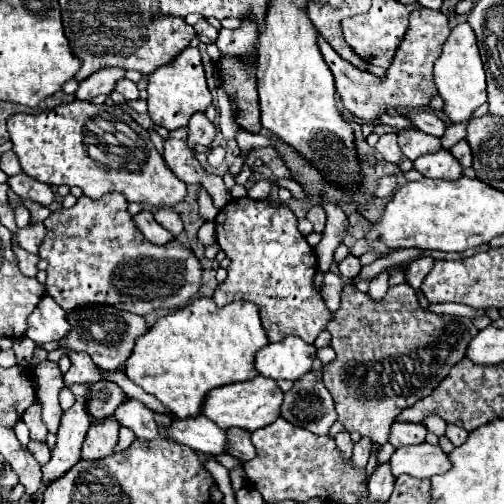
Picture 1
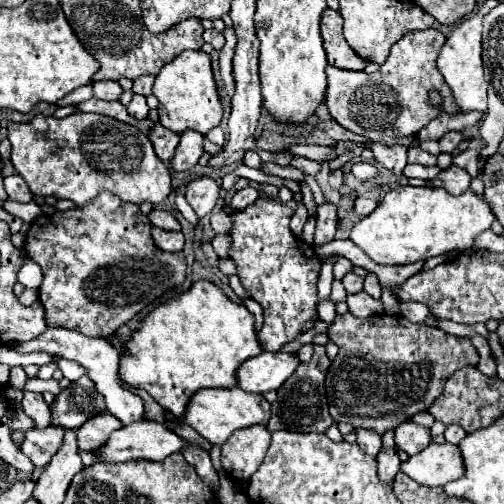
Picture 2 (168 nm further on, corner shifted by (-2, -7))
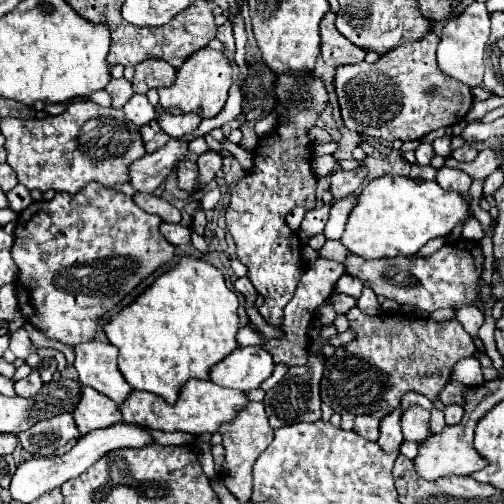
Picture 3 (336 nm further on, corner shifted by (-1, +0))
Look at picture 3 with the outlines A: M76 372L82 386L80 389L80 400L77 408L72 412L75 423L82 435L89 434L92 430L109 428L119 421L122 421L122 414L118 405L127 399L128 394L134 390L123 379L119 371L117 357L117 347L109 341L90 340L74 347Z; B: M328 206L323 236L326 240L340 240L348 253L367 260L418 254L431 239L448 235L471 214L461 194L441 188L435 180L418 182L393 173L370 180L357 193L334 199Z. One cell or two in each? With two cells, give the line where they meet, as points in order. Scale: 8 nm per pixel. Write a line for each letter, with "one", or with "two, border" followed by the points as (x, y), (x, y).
A: two, border (82, 385), (84, 384), (100, 391), (117, 405)
B: two, border (357, 193), (354, 204), (346, 218), (340, 239)

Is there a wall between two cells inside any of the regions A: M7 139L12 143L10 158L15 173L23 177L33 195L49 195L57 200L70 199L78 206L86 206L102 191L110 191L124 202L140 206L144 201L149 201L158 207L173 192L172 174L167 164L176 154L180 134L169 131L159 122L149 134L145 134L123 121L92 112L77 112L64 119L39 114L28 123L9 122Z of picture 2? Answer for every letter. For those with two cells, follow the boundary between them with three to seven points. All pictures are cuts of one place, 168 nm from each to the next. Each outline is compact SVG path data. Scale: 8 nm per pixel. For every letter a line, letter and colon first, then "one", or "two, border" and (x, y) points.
A: two, border (148, 134), (147, 137), (153, 146), (153, 151), (161, 160), (167, 163)

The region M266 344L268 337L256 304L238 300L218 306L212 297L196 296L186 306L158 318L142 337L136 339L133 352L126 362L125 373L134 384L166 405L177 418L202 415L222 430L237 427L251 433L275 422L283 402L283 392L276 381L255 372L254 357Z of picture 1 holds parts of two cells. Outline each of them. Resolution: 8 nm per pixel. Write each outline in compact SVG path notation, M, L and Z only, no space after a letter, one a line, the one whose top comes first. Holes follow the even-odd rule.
M196 296L186 306L158 318L142 337L136 339L133 352L126 362L125 373L134 384L166 405L177 418L186 419L200 415L203 400L210 390L259 376L255 372L254 357L266 344L268 337L256 304L238 300L218 306L212 297Z
M259 375L245 382L224 384L210 390L203 400L200 415L212 420L214 425L222 430L227 431L232 427L237 427L249 430L251 433L275 422L279 418L282 402L283 392L280 391L276 381Z

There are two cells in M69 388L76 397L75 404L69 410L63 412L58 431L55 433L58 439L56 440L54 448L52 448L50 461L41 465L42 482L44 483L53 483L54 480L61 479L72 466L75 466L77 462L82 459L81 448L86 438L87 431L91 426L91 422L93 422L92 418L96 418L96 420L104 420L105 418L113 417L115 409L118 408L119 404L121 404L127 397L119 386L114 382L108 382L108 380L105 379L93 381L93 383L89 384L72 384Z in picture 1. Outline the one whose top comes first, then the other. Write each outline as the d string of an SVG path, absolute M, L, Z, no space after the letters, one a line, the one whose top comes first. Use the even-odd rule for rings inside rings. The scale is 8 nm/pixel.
M105 379L89 383L87 389L86 410L96 420L113 417L115 409L127 397L119 386Z
M77 383L69 387L76 397L75 404L63 412L58 431L55 433L58 439L52 448L50 461L41 465L44 483L61 479L82 459L81 448L93 422L86 410L87 385Z

